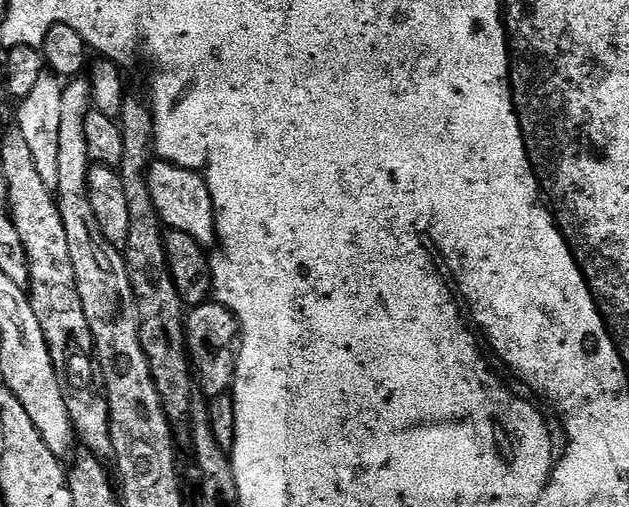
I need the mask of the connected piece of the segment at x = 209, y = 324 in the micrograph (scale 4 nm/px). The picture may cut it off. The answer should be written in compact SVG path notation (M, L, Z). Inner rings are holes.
M206 302L192 305L185 317L185 345L189 351L189 362L195 373L196 383L206 392L206 397L226 395L232 389L233 379L237 373L237 353L241 326L237 322L236 314L227 306L216 302Z

